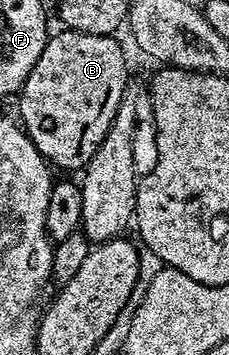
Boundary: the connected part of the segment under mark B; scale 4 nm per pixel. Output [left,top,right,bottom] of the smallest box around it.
[19,29,129,171]

